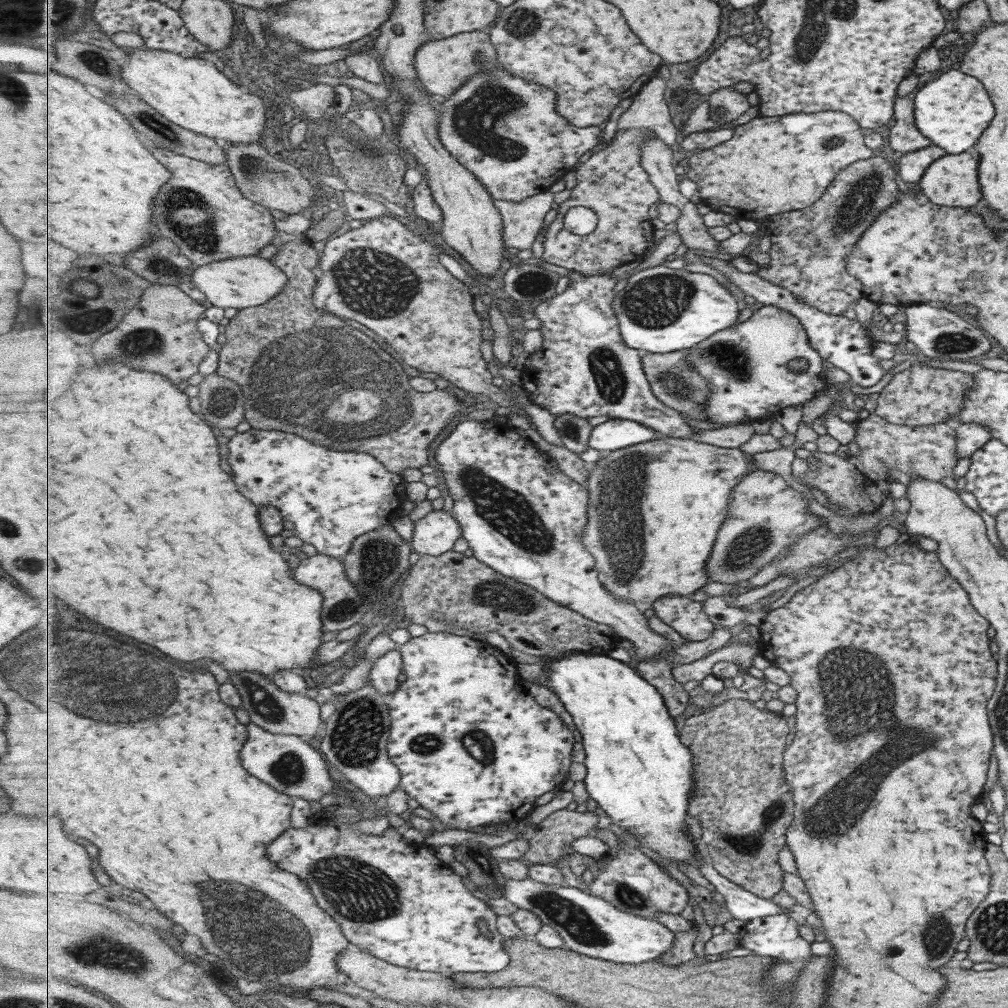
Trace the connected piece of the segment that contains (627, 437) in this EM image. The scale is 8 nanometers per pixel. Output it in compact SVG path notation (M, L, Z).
M611 418L595 427L591 447L609 453L661 437L663 435L658 430L636 420Z

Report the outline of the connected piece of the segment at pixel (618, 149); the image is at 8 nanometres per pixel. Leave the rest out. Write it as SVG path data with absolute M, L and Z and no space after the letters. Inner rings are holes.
M640 128L640 129L626 129L624 130L624 132L619 132L619 134L616 134L616 137L613 139L613 144L611 144L611 146L606 147L605 150L600 151L597 154L593 155L592 158L586 164L584 164L584 166L581 166L581 168L579 169L579 178L580 178L579 186L573 190L573 195L571 196L571 199L564 202L563 205L557 208L559 214L557 215L556 219L554 219L554 221L552 221L552 223L549 224L547 228L548 231L546 233L546 238L544 243L545 261L553 265L564 267L566 269L582 272L586 275L591 274L592 276L609 276L612 275L612 272L614 270L616 270L616 267L620 267L624 264L628 264L629 262L634 262L635 260L643 260L643 257L646 254L646 250L648 250L648 248L650 248L650 246L653 244L654 234L656 234L656 229L654 228L654 222L652 222L652 214L650 214L650 212L652 212L652 206L654 206L654 204L656 204L661 200L661 193L658 191L657 186L653 183L651 174L645 169L645 166L642 165L643 145L649 140L649 135L651 134L651 132L656 132L656 131L651 130L650 128ZM576 206L585 206L596 210L596 212L598 212L598 214L601 215L600 228L596 229L592 234L584 235L584 236L580 236L570 232L568 228L565 227L565 220L568 212L570 212L572 208L576 208Z

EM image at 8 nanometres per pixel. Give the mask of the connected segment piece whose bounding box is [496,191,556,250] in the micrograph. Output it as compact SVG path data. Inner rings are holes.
M548 191L518 203L496 203L506 224L506 244L512 250L530 250L538 242L536 236L542 232L548 212L556 208L556 196Z

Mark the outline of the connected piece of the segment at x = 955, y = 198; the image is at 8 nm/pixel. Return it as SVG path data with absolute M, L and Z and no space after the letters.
M962 152L961 154L947 154L936 160L920 178L919 187L930 203L951 208L970 209L983 198L978 180L978 154Z

